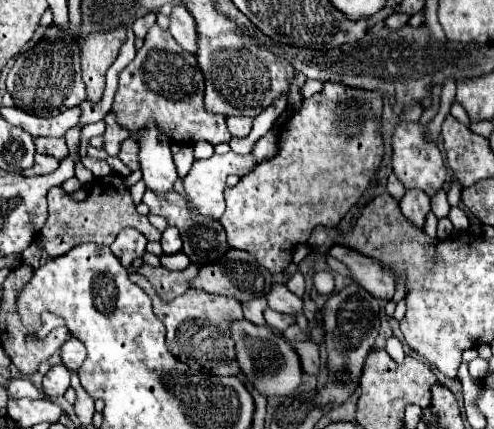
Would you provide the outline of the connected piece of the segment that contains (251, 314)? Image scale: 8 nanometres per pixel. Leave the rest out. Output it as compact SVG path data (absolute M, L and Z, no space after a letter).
M252 298L248 302L242 302L242 310L244 310L244 318L252 324L266 324L262 312L266 308L266 298Z

